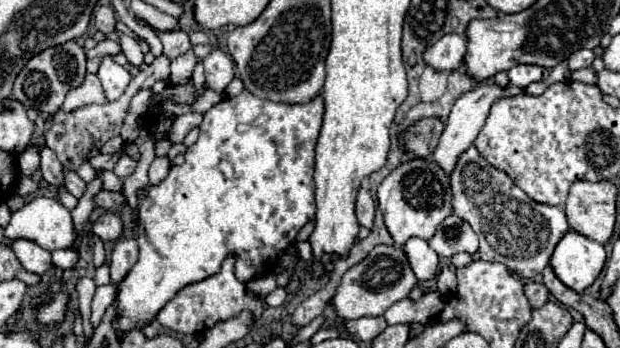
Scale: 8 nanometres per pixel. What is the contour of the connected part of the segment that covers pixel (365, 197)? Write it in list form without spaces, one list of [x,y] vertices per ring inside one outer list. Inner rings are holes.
[[[364,188],[358,192],[358,200],[356,200],[356,216],[358,216],[360,226],[372,228],[372,222],[374,222],[374,200],[372,200],[370,192],[364,190]]]

